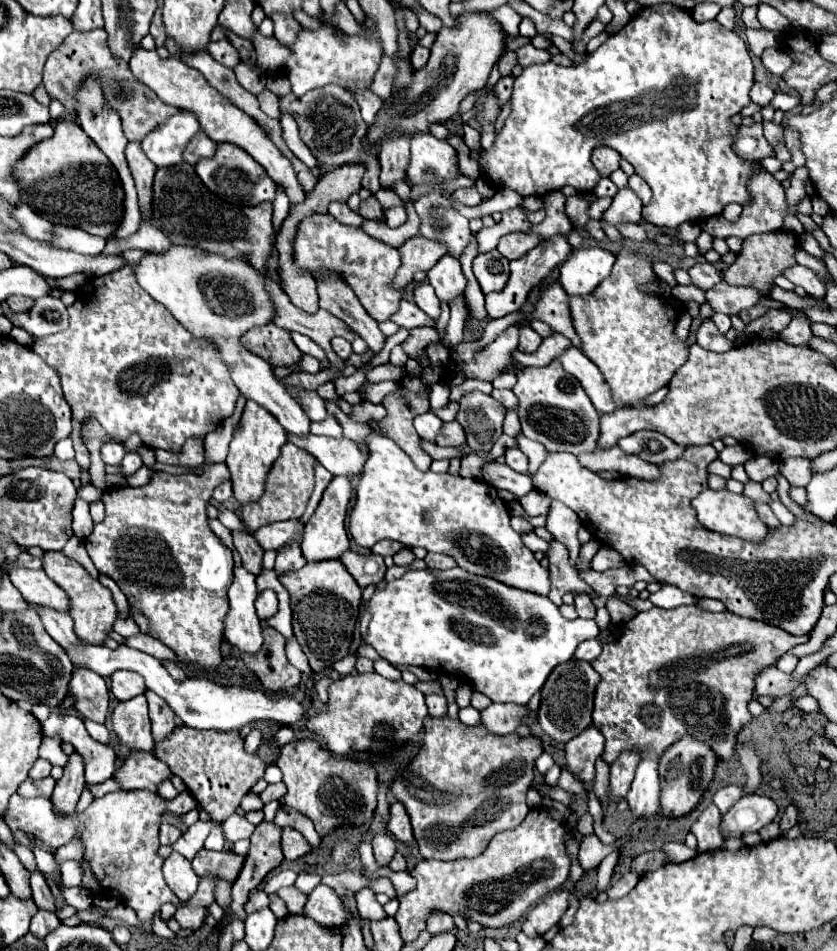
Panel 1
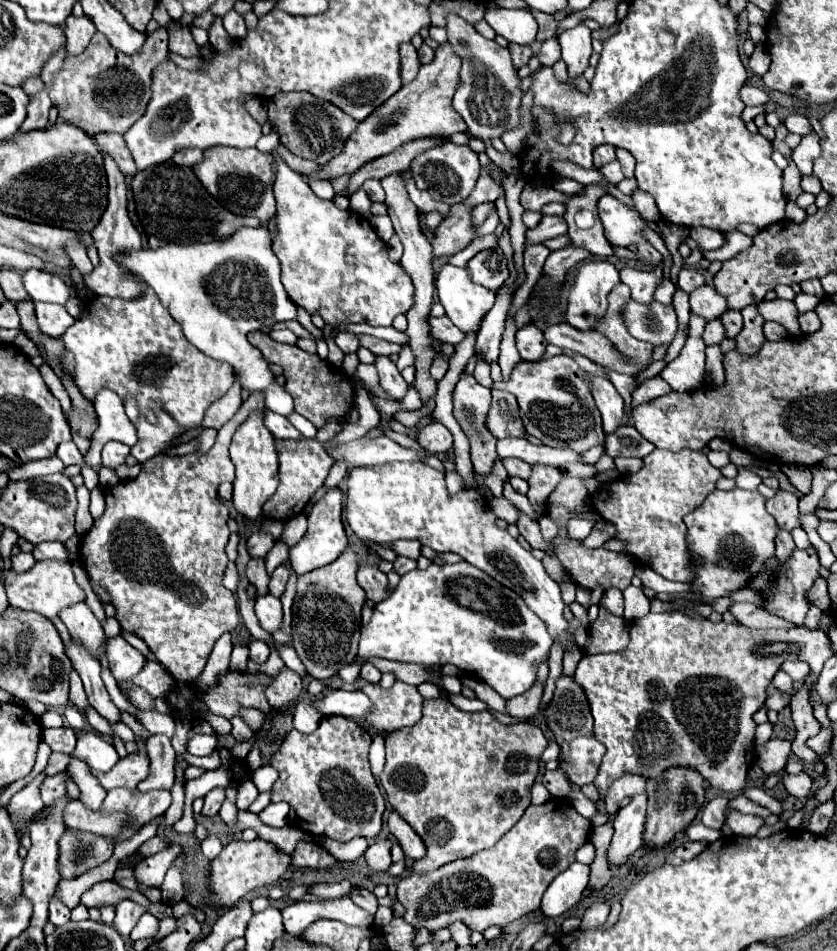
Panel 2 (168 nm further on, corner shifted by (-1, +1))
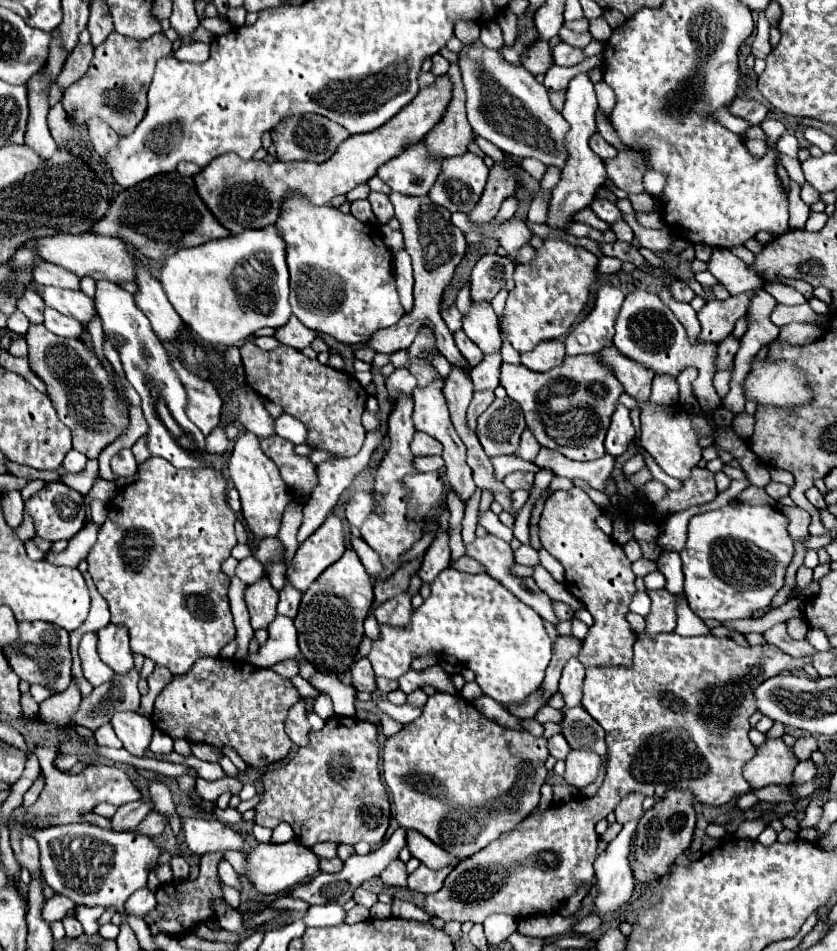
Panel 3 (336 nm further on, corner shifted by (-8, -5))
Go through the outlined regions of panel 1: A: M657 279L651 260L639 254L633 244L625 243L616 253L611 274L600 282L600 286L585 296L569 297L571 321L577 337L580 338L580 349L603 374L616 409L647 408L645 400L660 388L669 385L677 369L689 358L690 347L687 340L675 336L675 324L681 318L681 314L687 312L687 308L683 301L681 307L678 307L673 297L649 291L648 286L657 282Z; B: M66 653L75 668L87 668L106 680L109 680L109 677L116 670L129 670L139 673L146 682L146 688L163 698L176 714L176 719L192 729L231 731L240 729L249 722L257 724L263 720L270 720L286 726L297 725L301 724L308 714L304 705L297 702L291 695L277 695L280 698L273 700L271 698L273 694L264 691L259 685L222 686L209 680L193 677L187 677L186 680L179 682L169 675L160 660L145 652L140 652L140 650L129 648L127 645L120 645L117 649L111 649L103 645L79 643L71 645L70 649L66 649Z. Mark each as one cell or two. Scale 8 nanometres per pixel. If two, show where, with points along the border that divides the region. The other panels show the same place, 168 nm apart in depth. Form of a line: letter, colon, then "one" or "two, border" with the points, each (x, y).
A: one
B: one

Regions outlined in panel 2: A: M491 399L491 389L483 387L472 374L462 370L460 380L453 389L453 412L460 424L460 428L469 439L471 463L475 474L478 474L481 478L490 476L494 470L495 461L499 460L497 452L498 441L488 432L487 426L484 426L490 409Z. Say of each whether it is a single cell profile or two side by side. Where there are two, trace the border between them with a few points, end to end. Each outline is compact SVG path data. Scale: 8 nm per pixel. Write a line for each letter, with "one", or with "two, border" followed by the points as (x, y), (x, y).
A: one

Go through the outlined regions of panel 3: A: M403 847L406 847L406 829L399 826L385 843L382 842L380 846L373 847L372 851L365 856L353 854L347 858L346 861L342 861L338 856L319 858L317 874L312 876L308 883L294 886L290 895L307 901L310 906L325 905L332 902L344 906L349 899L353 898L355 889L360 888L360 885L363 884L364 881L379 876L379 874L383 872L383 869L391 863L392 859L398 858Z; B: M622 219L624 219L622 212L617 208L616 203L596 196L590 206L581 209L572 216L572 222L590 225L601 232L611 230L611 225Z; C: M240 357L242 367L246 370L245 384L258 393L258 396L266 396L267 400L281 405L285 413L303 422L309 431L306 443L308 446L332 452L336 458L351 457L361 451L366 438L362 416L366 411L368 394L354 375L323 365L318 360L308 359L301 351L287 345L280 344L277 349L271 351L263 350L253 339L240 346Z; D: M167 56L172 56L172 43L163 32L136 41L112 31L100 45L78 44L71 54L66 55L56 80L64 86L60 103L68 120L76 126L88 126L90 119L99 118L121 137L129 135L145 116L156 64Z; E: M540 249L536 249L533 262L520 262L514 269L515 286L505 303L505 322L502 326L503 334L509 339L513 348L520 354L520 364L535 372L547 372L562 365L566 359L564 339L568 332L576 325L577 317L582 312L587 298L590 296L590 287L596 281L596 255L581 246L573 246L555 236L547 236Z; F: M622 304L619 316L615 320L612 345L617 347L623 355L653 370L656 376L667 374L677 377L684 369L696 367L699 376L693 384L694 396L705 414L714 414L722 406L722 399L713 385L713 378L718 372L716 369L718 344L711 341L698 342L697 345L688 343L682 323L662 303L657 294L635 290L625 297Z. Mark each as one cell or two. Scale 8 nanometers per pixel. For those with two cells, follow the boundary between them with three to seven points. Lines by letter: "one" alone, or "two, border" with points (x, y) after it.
A: two, border (344, 861), (340, 869), (335, 872), (318, 872)
B: two, border (590, 205), (590, 209), (610, 226)
C: one
D: two, border (96, 46), (85, 72), (64, 88)
E: two, border (562, 339), (557, 337), (541, 340), (531, 350), (520, 354)
F: one

